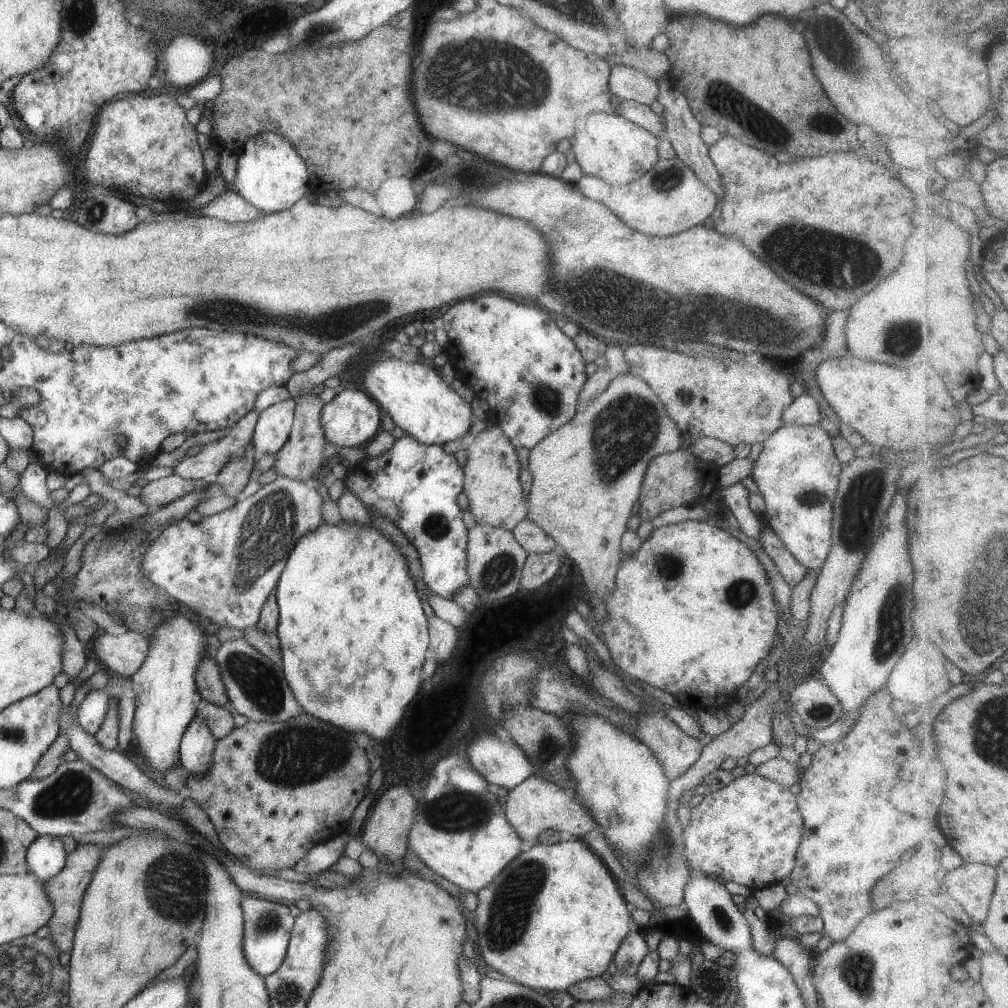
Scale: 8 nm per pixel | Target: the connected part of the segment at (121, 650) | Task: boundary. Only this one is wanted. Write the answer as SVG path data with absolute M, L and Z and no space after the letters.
M101 631L90 641L90 650L108 672L131 677L144 664L150 646L148 639L136 631L118 637Z

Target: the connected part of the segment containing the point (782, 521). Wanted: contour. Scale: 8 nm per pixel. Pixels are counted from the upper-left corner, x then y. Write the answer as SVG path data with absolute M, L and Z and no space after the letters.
M820 425L780 426L763 442L762 452L756 458L751 477L767 499L764 522L776 532L776 536L782 540L792 556L802 566L806 566L806 572L820 572L831 551L833 500L837 493L841 466L832 444L832 437Z

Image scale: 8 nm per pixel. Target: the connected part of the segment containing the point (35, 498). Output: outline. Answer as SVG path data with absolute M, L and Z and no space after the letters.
M39 460L30 463L24 472L22 472L20 484L22 484L22 493L30 502L42 506L43 509L50 510L54 508L52 496L46 487L46 476L50 469L41 464Z

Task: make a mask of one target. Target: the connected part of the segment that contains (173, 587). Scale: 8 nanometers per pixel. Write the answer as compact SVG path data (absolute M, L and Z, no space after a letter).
M277 478L250 497L243 498L232 508L212 516L202 516L192 524L186 517L155 534L152 546L142 560L142 572L159 590L198 613L204 621L218 627L252 628L259 621L264 602L277 587L287 560L302 536L316 530L322 519L322 496L309 482Z

